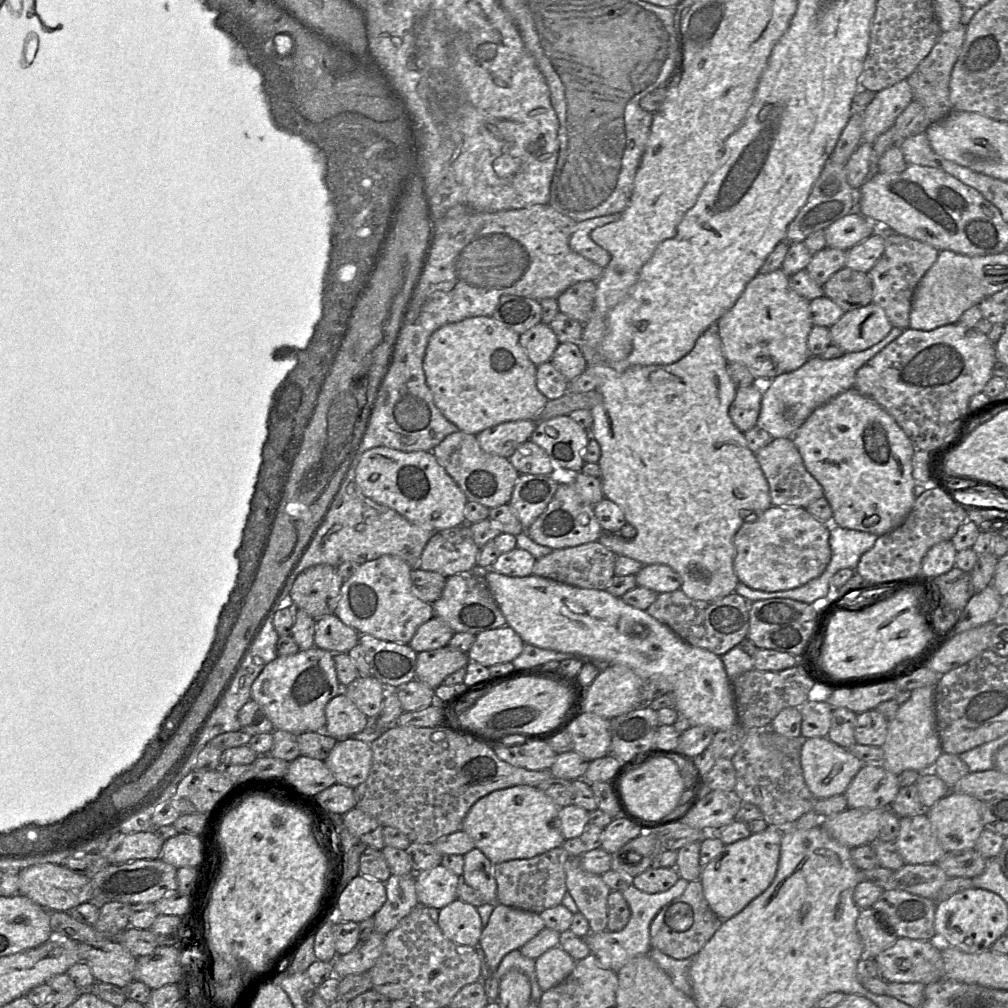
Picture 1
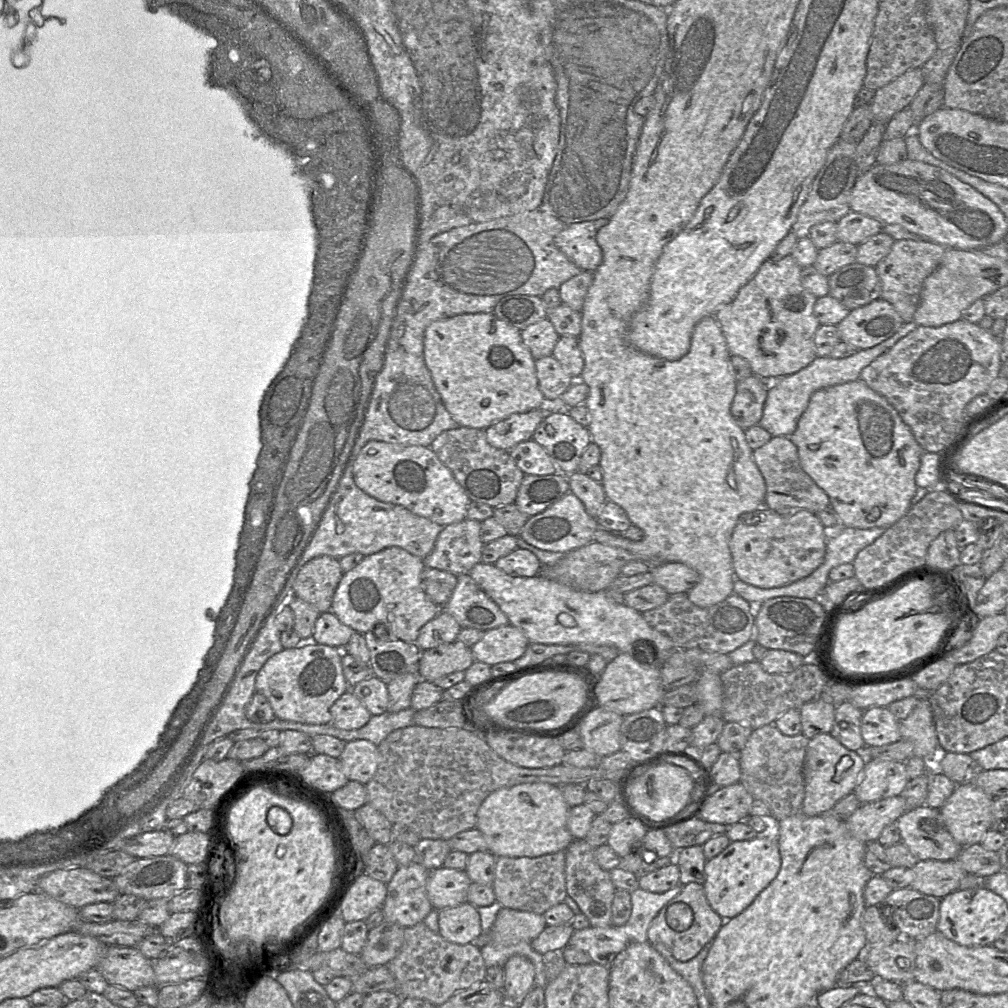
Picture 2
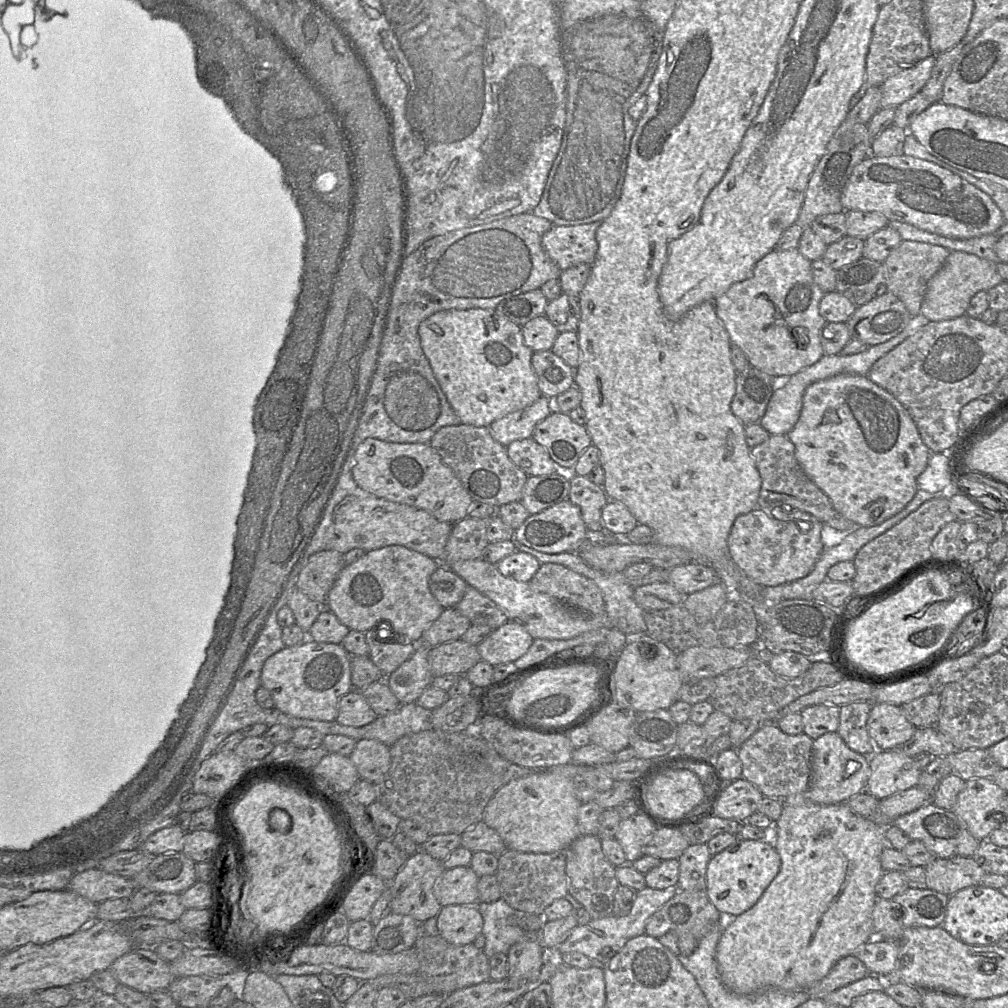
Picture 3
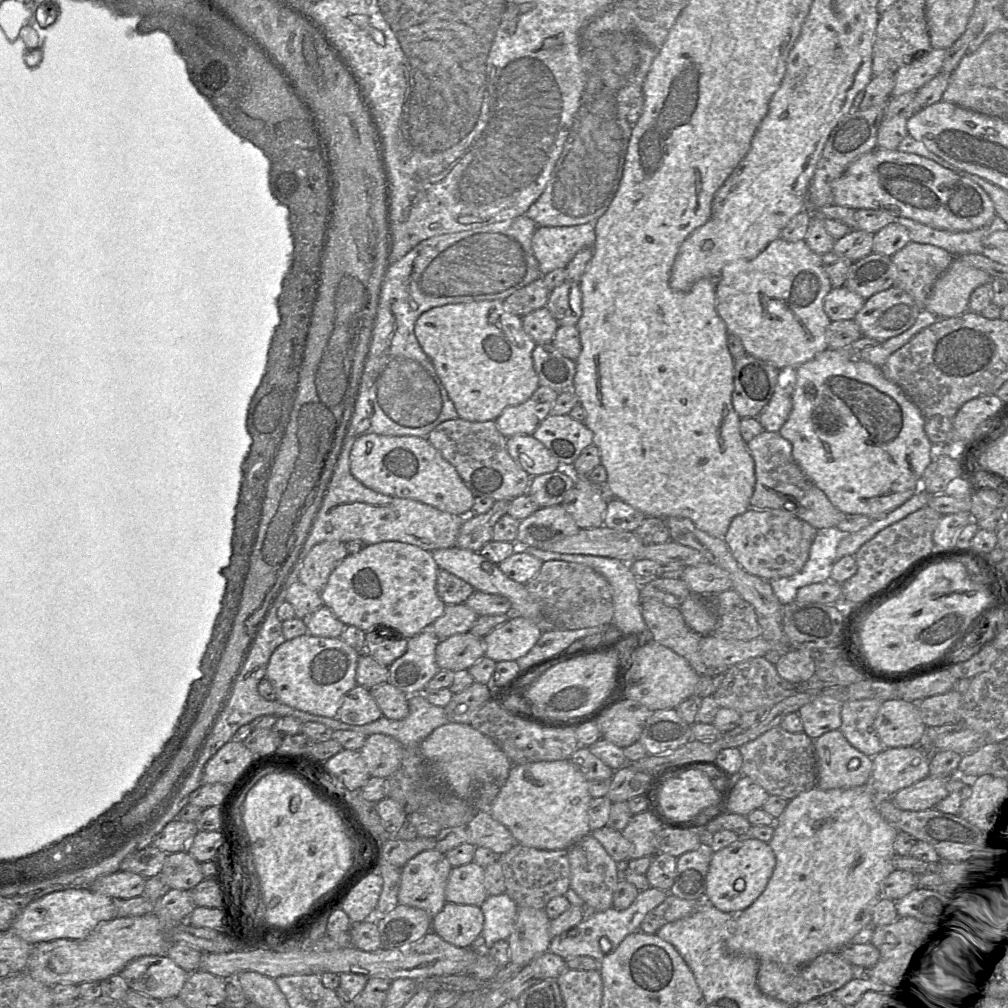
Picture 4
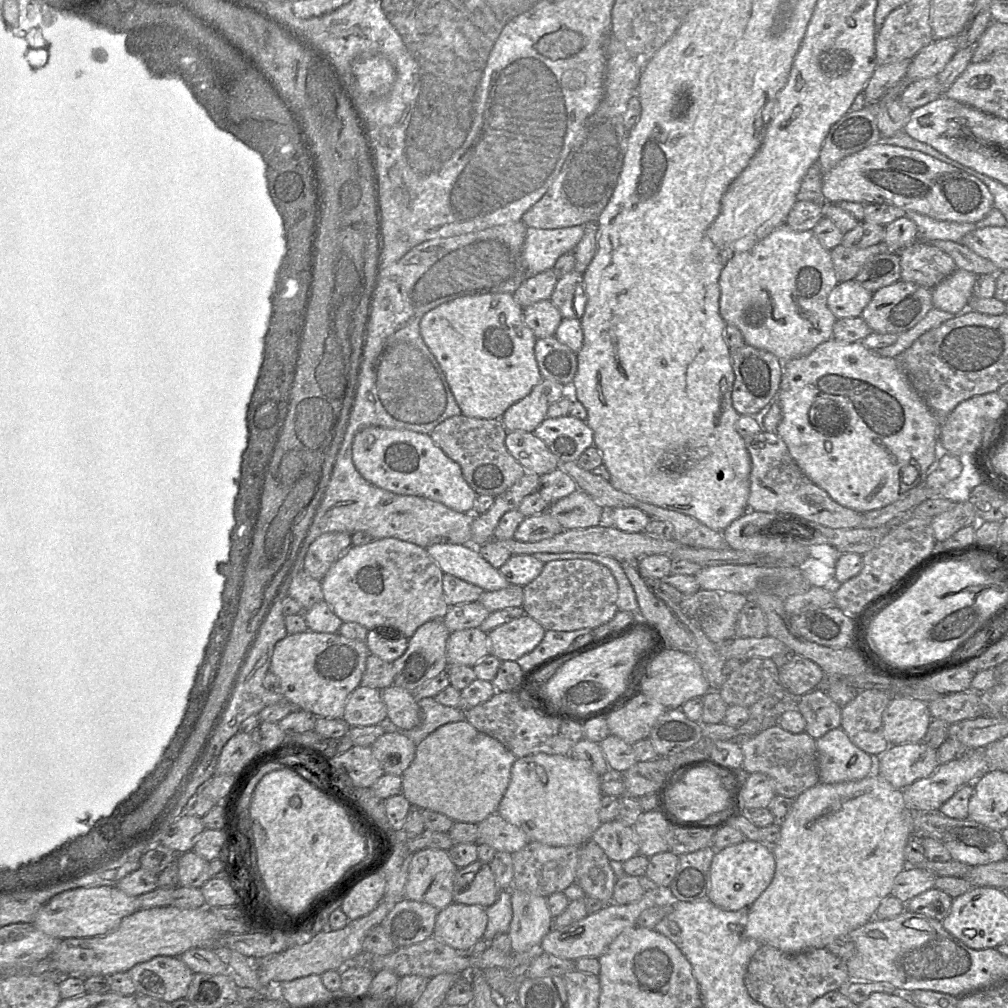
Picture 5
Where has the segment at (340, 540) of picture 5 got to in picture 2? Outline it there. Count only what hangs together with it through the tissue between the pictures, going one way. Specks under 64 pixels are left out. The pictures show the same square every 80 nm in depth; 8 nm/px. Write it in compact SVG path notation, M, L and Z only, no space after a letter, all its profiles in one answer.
M322 555L306 562L292 585L296 596L320 613L331 610L335 590L344 574L339 559Z

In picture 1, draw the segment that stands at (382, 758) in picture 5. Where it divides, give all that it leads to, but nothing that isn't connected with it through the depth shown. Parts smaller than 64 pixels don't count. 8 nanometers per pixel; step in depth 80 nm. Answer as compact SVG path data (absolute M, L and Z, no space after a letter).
M347 738L337 740L324 763L337 784L355 788L367 779L372 766L372 750L368 743Z

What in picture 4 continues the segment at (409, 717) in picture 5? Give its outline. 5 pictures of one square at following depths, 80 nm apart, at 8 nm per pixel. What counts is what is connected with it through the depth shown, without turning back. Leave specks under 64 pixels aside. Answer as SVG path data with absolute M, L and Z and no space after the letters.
M385 682L374 686L370 689L370 693L384 717L402 720L408 716L408 696L392 684Z

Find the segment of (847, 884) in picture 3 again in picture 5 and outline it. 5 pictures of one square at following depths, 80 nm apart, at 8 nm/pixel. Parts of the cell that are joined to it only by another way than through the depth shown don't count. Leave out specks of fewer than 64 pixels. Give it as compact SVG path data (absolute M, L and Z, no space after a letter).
M871 774L862 780L850 782L834 784L819 782L794 799L791 810L785 818L779 821L779 824L780 836L776 843L770 846L776 861L775 874L768 887L748 908L743 935L757 940L761 944L771 945L787 954L797 954L815 948L826 948L836 938L846 937L853 930L872 920L882 900L891 895L894 879L908 866L904 849L908 838L913 834L912 810L906 806L902 790L894 788L878 774Z

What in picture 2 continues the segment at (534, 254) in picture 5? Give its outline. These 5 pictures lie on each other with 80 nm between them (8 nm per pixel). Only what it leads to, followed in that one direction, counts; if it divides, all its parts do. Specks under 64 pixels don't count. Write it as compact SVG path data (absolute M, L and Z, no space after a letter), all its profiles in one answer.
M600 218L568 225L555 236L554 243L582 271L594 272L603 259L596 235L608 222L608 218Z

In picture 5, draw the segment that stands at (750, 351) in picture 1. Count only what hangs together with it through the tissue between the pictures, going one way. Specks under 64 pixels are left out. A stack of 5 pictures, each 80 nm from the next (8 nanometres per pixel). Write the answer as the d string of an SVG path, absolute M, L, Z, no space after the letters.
M783 223L774 229L767 237L759 241L751 250L736 252L727 260L719 276L719 313L726 324L734 325L741 331L746 344L757 349L768 351L784 363L791 359L810 354L818 345L832 338L833 326L837 319L827 306L827 297L837 284L838 280L830 251L826 250L819 243L813 231L794 231L786 223Z

